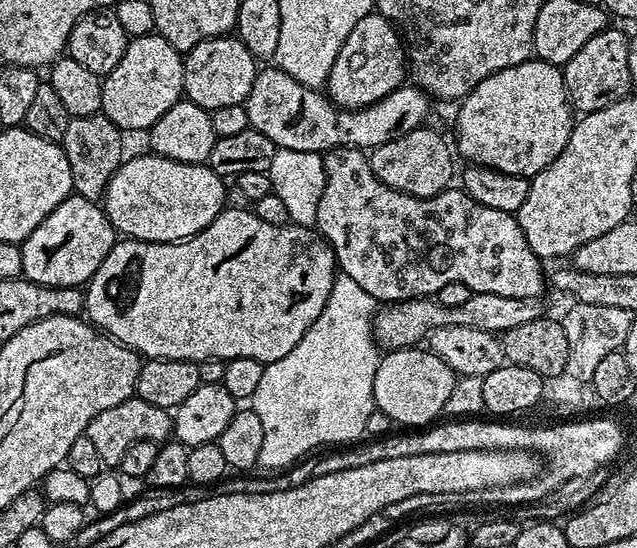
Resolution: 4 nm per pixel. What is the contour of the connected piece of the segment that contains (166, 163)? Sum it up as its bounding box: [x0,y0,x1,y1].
[102,151,226,241]

